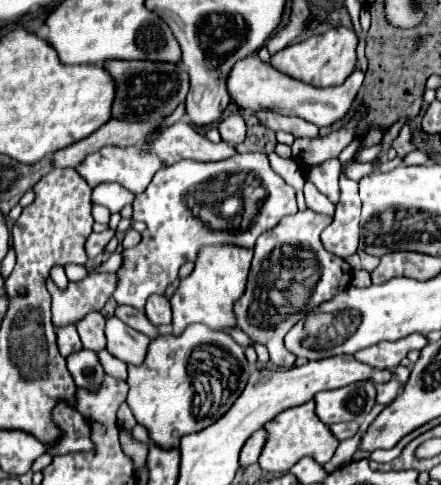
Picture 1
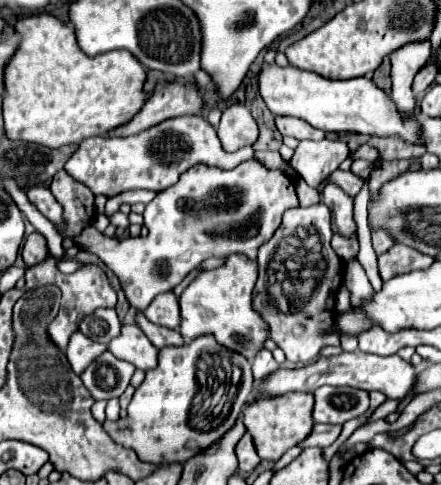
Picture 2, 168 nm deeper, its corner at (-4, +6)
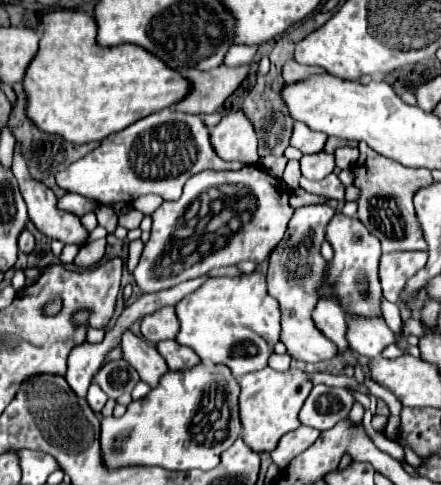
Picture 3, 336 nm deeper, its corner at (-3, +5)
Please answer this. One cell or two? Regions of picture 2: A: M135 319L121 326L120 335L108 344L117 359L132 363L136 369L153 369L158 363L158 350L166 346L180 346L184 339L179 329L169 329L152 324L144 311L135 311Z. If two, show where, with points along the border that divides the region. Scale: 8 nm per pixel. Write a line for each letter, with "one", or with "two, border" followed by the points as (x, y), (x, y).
A: two, border (132, 322), (139, 327), (157, 350)

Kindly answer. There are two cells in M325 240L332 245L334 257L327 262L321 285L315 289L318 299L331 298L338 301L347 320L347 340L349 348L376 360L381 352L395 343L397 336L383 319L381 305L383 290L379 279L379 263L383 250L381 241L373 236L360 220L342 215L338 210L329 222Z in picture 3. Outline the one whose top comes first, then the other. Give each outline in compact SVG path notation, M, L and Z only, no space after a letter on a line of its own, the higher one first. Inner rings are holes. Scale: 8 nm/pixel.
M339 210L328 224L325 240L332 245L334 257L327 262L321 285L315 289L318 299L335 299L346 316L383 319L383 290L379 279L379 263L383 254L381 241L360 220L342 215Z
M349 315L346 320L349 348L367 358L376 360L386 346L396 341L397 336L384 319Z

